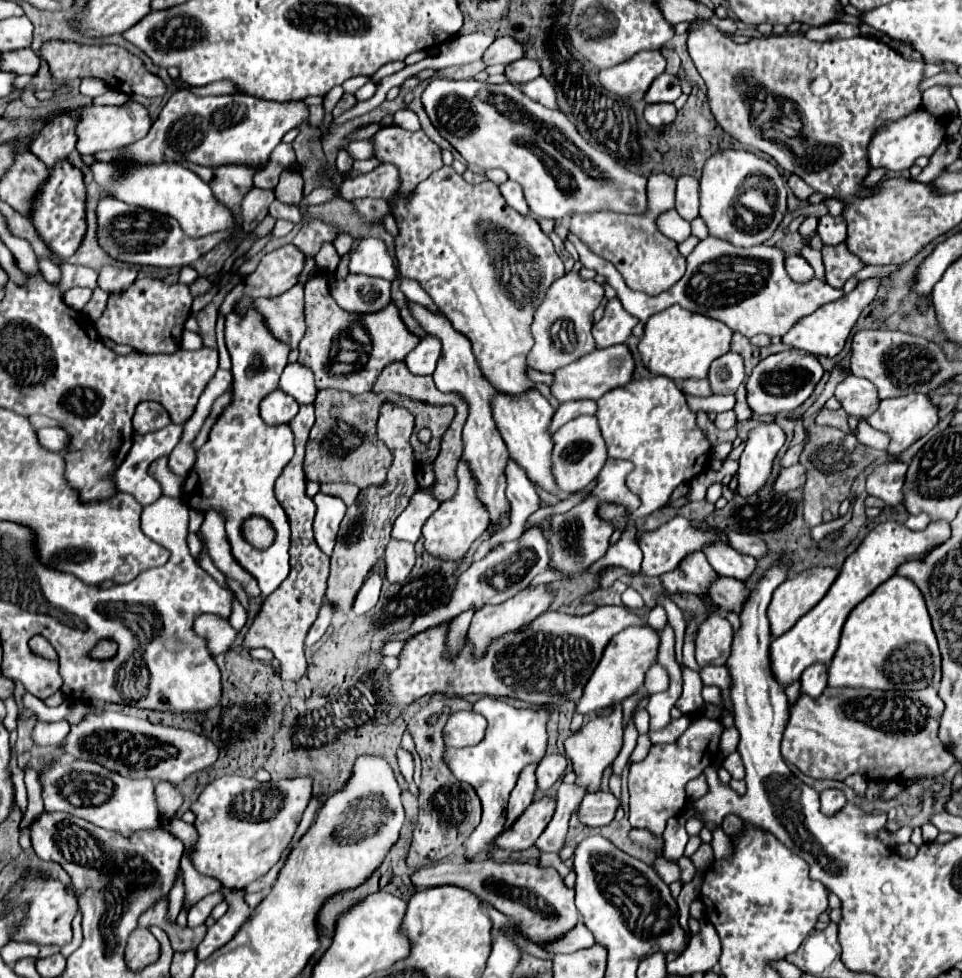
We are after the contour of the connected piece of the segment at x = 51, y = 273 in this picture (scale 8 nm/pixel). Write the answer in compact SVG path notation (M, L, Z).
M42 259L38 260L39 268L44 275L44 278L49 283L59 283L61 277L61 271L58 266L56 266L51 260L49 259Z

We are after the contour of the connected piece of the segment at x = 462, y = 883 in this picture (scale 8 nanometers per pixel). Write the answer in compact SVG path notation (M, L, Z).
M490 859L474 861L474 863L442 861L438 865L418 869L412 875L412 883L422 889L448 883L472 891L476 897L486 899L494 909L508 915L512 923L518 925L520 933L538 947L552 943L552 939L560 939L562 935L566 935L566 931L572 931L578 923L574 889L566 887L558 871L552 867L538 867L530 863L496 863Z

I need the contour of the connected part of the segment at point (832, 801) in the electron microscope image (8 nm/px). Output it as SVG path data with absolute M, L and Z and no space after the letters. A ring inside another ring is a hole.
M826 789L820 793L820 811L824 815L834 815L838 809L842 809L842 805L846 805L846 797L842 791Z

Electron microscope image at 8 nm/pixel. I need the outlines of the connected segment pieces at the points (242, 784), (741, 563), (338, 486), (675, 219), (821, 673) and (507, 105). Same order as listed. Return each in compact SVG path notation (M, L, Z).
M228 775L228 777L220 777L212 781L190 807L190 811L196 815L194 827L198 831L198 841L190 849L192 865L200 873L216 877L228 889L246 889L252 881L264 877L276 865L282 851L290 843L294 835L294 825L298 827L300 815L304 813L310 797L312 797L310 777L258 783L256 779Z
M718 539L718 543L714 543L714 547L706 547L704 555L718 575L734 577L740 581L748 579L756 567L754 557L738 555L738 551L734 551L734 547L726 547L726 543L722 543L722 539Z
M322 483L320 489L324 494L340 497L342 501L346 501L348 507L358 501L358 493L360 493L358 487L348 483Z
M674 209L660 215L658 227L666 237L674 239L676 243L682 243L682 241L686 241L686 237L690 237L690 223L684 221Z
M818 663L818 665L812 665L808 667L802 677L800 677L800 693L806 693L810 697L818 697L822 695L826 687L826 665Z
M436 79L422 93L422 103L436 129L472 165L482 171L504 169L522 185L530 211L562 219L576 213L646 211L646 177L634 175L606 153L588 145L566 115L528 99L516 85L490 85L474 79Z

